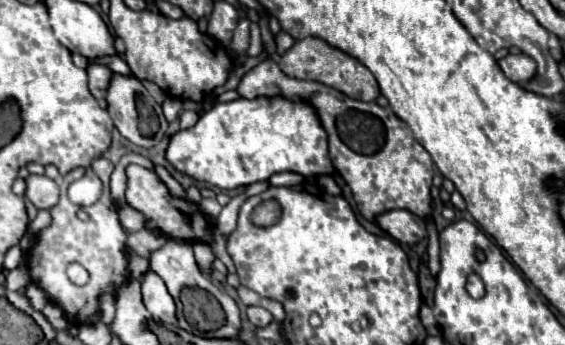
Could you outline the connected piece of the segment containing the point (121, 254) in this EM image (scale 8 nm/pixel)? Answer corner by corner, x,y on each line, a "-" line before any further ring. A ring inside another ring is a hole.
98,157
92,161
92,171
100,177
100,181
104,185
100,199
92,207
74,205
68,199
66,191
74,179
84,175
84,169
78,167
74,171
70,171
68,175
64,175
62,183
60,183
60,201
58,201
58,205
54,205
50,209
52,225
46,227
44,231
40,231
36,245
28,253
28,267
30,267
32,281
38,283
64,309
64,313
68,313
68,321
74,325
82,325
82,323
88,323
90,319
94,319
94,315
98,313
98,305
100,305
98,297
102,293
114,295
116,289
128,279
129,275
128,259
126,259
126,251
124,251
126,231
120,227
118,213
110,199
110,187
108,187
114,165
108,159
-
78,211
84,211
88,215
88,219
82,221
78,217
-
74,261
80,263
90,275
88,283
82,287
74,285
66,275
66,265
74,263

